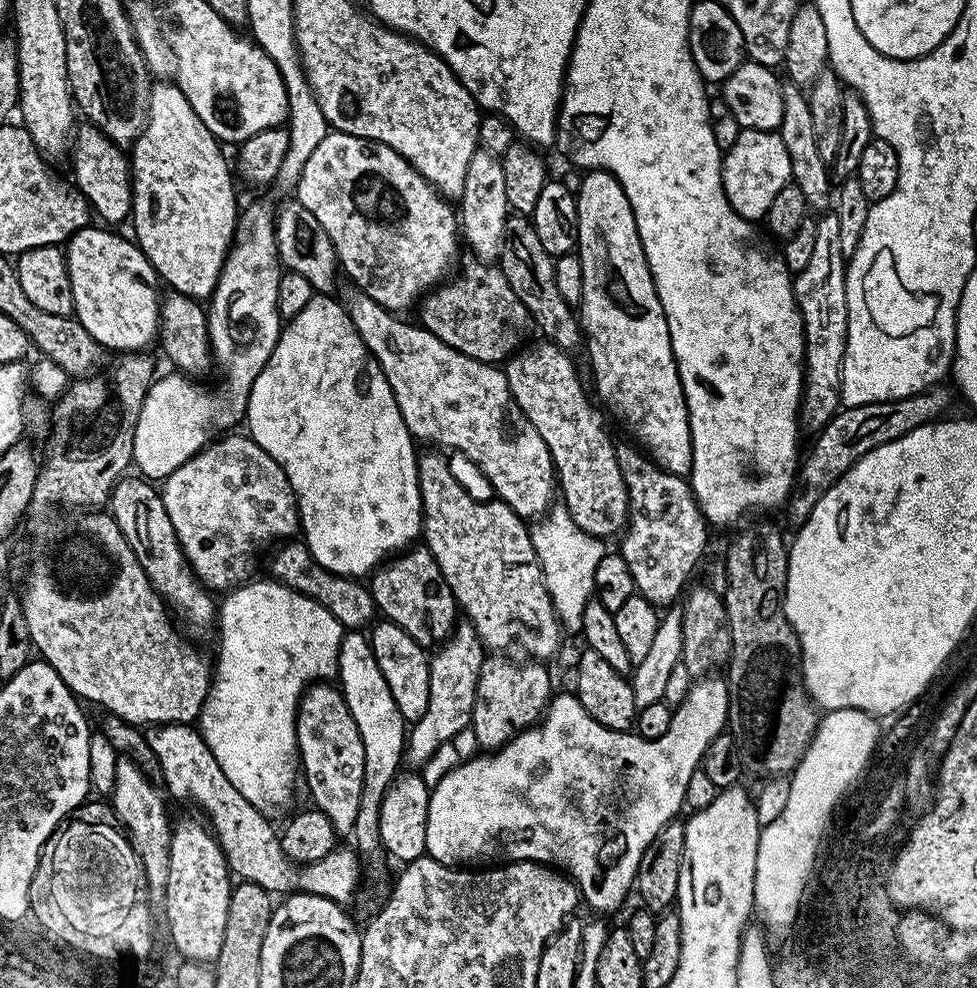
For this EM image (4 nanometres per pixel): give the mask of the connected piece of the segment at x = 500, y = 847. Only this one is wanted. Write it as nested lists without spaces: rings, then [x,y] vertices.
[[[709,674],[703,678],[697,679],[696,684],[688,693],[684,696],[684,701],[680,705],[675,705],[672,721],[670,722],[670,730],[666,730],[666,734],[662,734],[662,738],[654,738],[653,740],[644,740],[640,736],[636,735],[635,731],[629,730],[626,732],[615,732],[610,730],[606,726],[602,726],[591,714],[584,709],[580,699],[576,697],[571,691],[561,694],[553,695],[552,699],[548,702],[548,707],[544,709],[544,715],[540,717],[539,721],[527,728],[524,732],[519,732],[518,735],[510,741],[509,744],[504,745],[503,748],[495,749],[491,754],[477,754],[470,760],[463,761],[457,764],[454,770],[450,770],[442,778],[442,782],[438,782],[431,789],[430,792],[430,810],[428,811],[428,817],[426,818],[426,855],[431,860],[438,861],[439,864],[445,864],[448,868],[455,868],[457,870],[476,870],[481,866],[496,866],[501,862],[519,862],[521,860],[531,860],[533,864],[546,864],[557,870],[566,870],[567,875],[571,877],[577,888],[580,890],[583,903],[589,904],[590,907],[596,911],[596,914],[604,914],[600,912],[612,912],[615,908],[620,908],[624,904],[624,899],[628,896],[628,891],[633,891],[636,875],[638,874],[638,866],[642,862],[642,854],[646,854],[646,846],[650,846],[650,842],[654,842],[654,834],[658,834],[658,830],[662,830],[662,826],[666,826],[672,820],[677,819],[681,815],[680,808],[685,807],[684,795],[686,794],[686,786],[690,783],[690,774],[694,774],[701,767],[704,755],[706,754],[706,746],[710,746],[710,742],[714,742],[716,736],[721,735],[725,731],[728,723],[728,681],[716,677],[716,674]]]

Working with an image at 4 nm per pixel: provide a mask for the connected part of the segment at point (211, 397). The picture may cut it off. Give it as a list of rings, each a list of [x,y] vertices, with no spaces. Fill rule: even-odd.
[[[252,204],[239,213],[236,234],[232,247],[220,271],[216,289],[206,304],[208,314],[208,342],[215,367],[220,367],[224,381],[213,392],[207,392],[195,384],[195,379],[184,374],[153,379],[138,414],[138,426],[134,430],[134,450],[132,464],[141,477],[152,482],[162,482],[178,466],[182,466],[192,456],[197,456],[221,434],[227,433],[248,414],[248,395],[254,386],[254,378],[262,374],[262,366],[270,358],[280,337],[282,321],[278,314],[278,282],[282,265],[276,245],[276,212],[268,204]]]

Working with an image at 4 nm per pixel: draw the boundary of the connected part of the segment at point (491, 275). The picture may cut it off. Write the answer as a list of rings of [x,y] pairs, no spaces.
[[[471,259],[461,266],[453,280],[445,279],[419,301],[418,320],[430,334],[463,356],[483,364],[499,365],[524,347],[529,339],[528,328],[533,327],[532,316],[495,263]]]

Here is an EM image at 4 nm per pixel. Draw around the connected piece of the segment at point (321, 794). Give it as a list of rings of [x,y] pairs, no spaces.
[[[317,682],[304,691],[300,698],[300,711],[296,713],[296,746],[302,780],[308,783],[308,792],[312,795],[311,803],[330,818],[330,826],[334,826],[337,837],[351,837],[358,818],[358,802],[362,798],[362,770],[366,767],[366,754],[362,750],[362,734],[358,734],[358,726],[354,726],[354,718],[339,687]]]

